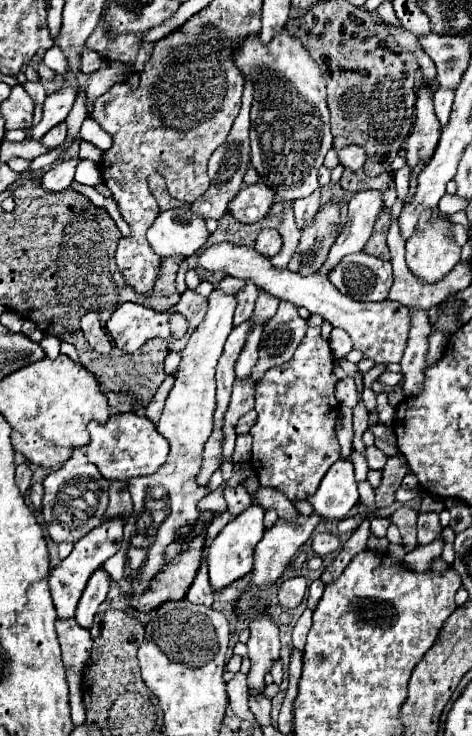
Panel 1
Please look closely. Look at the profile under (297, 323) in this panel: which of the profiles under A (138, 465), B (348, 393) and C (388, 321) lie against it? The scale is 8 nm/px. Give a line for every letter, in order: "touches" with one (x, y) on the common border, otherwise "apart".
A: apart
B: apart
C: touches (291, 302)

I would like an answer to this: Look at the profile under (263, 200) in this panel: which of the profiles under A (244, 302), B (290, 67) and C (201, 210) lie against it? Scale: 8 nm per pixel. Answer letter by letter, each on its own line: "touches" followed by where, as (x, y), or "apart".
A: apart
B: touches (270, 188)
C: touches (234, 196)

